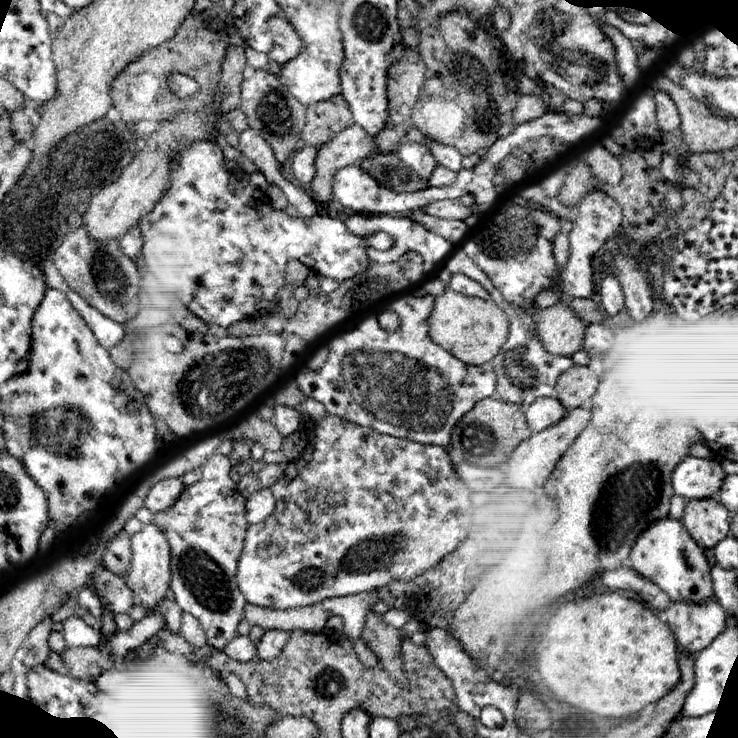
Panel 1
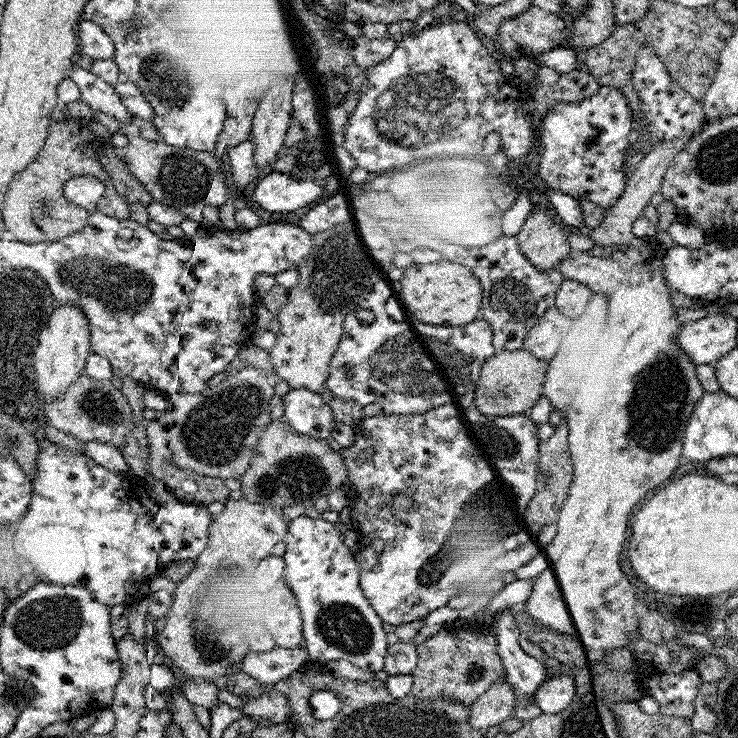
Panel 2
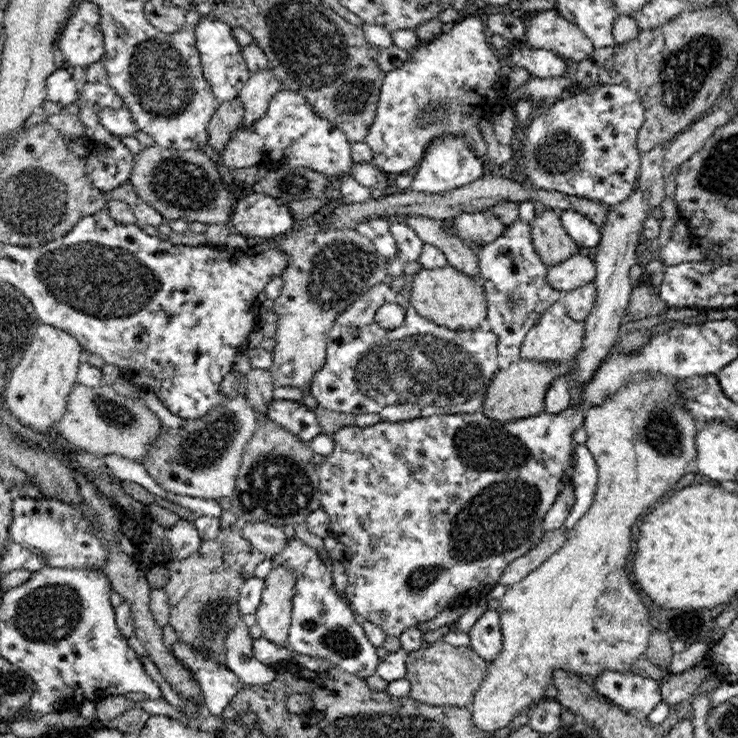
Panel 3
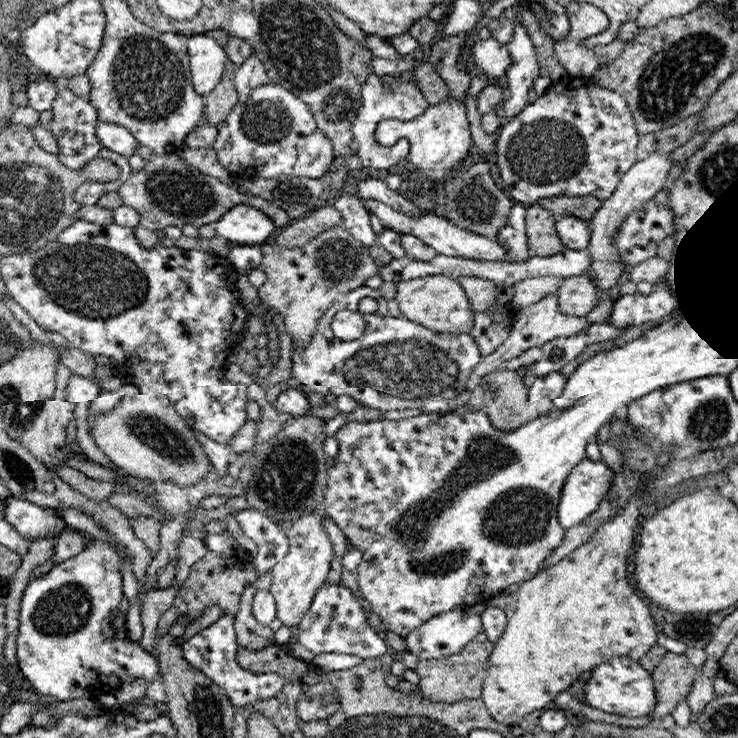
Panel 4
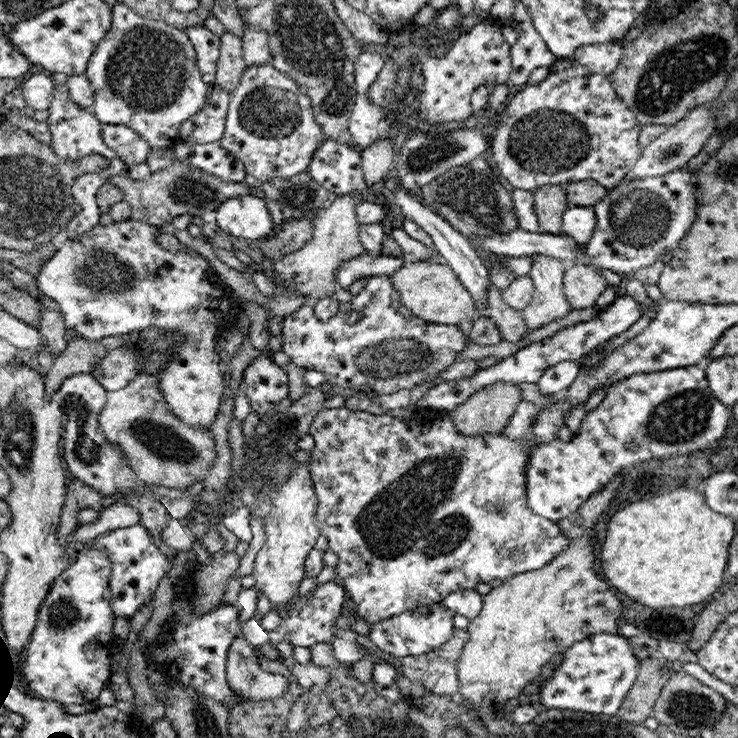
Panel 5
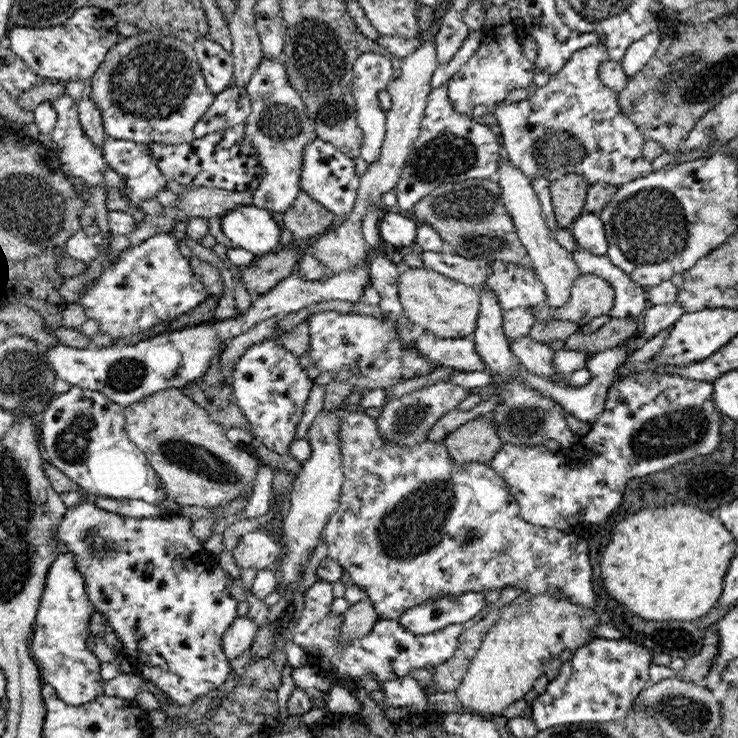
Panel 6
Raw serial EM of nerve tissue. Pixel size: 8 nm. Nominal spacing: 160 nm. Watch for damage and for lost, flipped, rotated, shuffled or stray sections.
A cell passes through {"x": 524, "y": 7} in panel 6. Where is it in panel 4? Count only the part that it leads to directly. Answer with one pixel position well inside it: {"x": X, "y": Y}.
{"x": 525, "y": 71}

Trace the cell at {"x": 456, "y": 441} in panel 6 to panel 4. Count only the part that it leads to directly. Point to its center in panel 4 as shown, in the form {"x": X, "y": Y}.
{"x": 502, "y": 396}

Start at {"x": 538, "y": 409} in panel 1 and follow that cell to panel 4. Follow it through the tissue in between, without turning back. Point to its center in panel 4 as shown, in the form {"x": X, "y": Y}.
{"x": 542, "y": 323}

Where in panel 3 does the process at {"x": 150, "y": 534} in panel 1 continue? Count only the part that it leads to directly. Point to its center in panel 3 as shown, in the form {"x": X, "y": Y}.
{"x": 274, "y": 616}

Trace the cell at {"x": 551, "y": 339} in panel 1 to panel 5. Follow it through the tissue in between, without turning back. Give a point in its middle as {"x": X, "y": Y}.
{"x": 550, "y": 203}

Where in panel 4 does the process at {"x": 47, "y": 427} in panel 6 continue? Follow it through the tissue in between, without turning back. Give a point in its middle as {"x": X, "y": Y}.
{"x": 82, "y": 394}

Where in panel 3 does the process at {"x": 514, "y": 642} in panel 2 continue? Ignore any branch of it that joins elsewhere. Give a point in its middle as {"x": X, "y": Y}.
{"x": 486, "y": 638}

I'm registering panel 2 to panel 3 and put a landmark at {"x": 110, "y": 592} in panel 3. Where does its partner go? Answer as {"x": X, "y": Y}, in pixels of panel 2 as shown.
{"x": 113, "y": 600}

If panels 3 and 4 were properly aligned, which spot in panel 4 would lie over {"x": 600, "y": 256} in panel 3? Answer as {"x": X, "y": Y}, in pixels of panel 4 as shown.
{"x": 588, "y": 257}

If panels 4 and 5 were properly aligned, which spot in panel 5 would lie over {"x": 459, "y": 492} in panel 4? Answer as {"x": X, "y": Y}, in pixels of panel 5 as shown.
{"x": 438, "y": 484}

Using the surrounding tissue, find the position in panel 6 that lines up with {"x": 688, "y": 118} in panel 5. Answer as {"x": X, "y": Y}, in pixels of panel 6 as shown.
{"x": 697, "y": 127}

